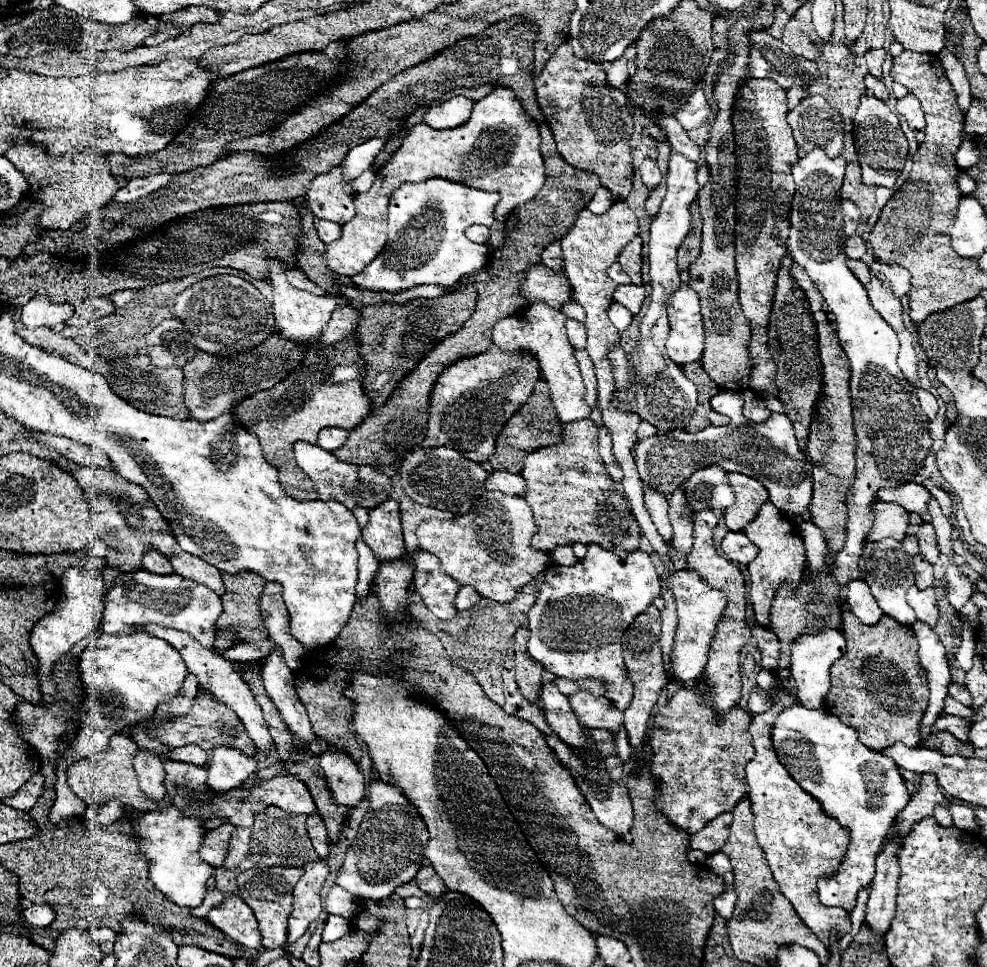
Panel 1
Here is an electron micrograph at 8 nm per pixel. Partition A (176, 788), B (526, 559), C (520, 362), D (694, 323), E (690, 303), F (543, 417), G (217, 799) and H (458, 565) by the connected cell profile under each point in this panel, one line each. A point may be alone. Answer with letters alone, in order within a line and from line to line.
A G
B H
C
D E
F

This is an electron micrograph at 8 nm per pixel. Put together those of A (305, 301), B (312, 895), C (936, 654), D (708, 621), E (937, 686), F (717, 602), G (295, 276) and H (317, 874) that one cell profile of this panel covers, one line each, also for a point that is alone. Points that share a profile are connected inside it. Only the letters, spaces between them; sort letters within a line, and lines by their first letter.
A
B H
C E
D F
G

